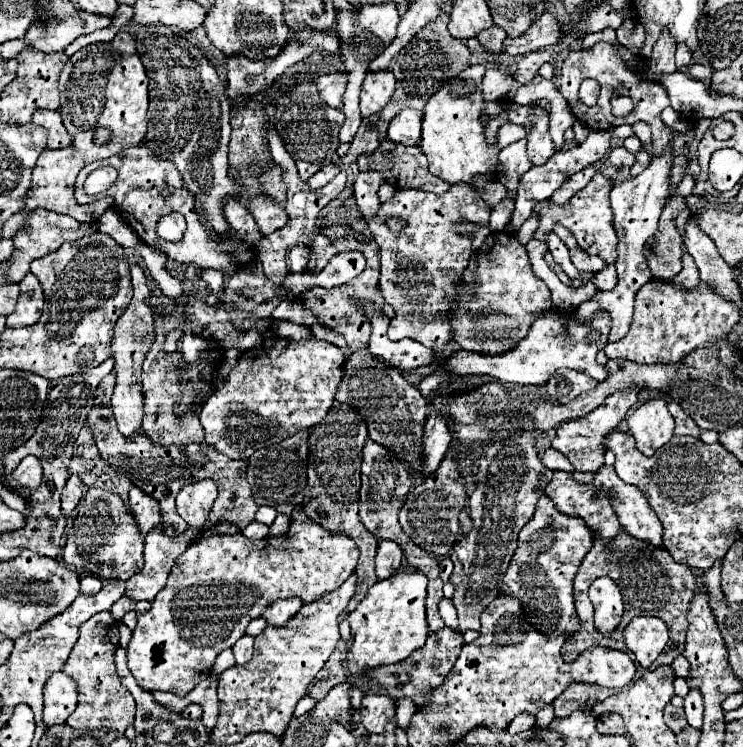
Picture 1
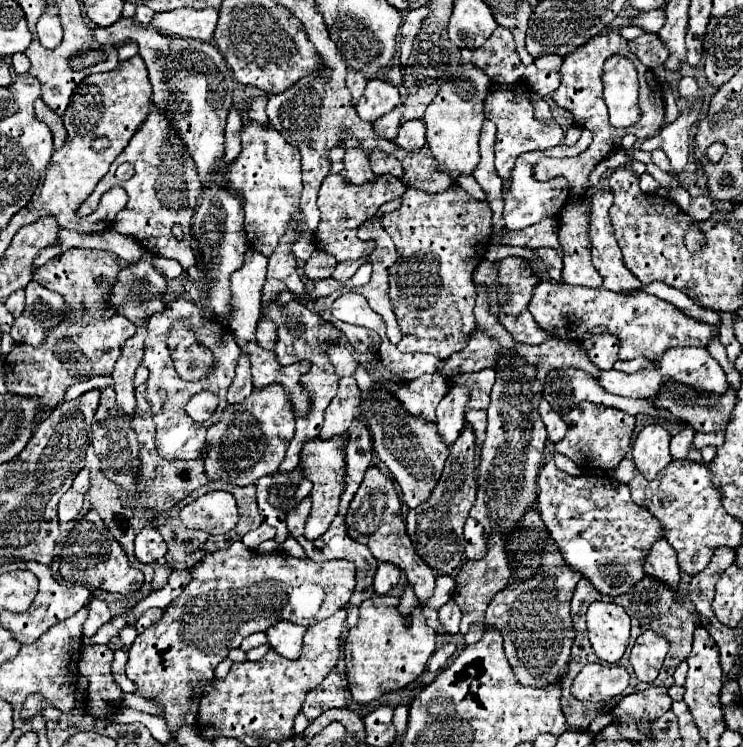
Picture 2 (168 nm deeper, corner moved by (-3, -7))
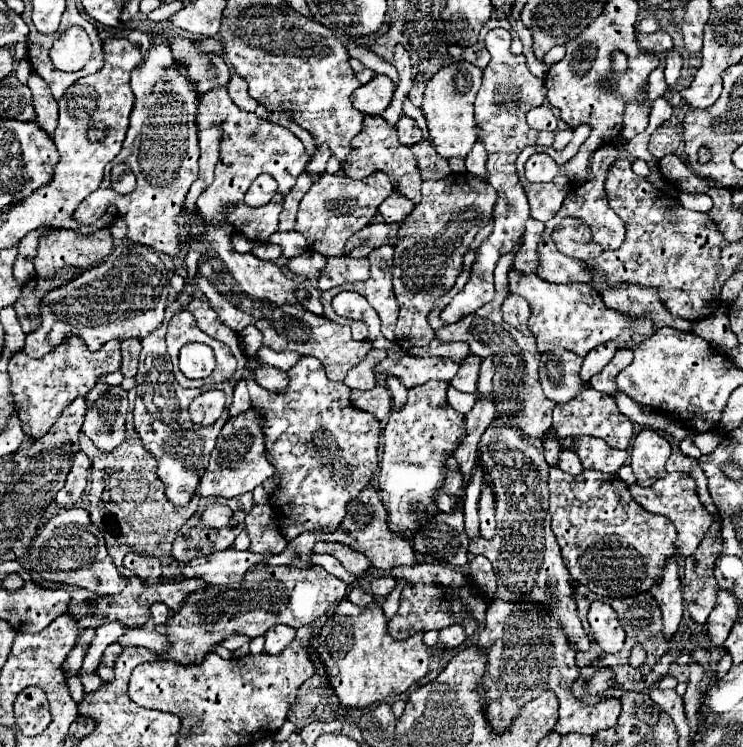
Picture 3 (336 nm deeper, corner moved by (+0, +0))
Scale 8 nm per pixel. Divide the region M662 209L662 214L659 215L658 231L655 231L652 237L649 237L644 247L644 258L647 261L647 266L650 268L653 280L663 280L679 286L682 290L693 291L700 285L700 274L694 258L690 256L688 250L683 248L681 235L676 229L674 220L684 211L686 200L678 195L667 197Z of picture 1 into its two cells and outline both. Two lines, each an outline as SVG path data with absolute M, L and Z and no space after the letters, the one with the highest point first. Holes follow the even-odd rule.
M678 195L667 197L659 215L658 231L649 237L644 247L644 258L653 280L669 282L683 266L683 242L674 220L684 211L686 200Z
M683 248L683 266L676 277L670 279L670 284L679 286L682 290L693 291L700 285L700 274L694 258L690 256L688 250Z

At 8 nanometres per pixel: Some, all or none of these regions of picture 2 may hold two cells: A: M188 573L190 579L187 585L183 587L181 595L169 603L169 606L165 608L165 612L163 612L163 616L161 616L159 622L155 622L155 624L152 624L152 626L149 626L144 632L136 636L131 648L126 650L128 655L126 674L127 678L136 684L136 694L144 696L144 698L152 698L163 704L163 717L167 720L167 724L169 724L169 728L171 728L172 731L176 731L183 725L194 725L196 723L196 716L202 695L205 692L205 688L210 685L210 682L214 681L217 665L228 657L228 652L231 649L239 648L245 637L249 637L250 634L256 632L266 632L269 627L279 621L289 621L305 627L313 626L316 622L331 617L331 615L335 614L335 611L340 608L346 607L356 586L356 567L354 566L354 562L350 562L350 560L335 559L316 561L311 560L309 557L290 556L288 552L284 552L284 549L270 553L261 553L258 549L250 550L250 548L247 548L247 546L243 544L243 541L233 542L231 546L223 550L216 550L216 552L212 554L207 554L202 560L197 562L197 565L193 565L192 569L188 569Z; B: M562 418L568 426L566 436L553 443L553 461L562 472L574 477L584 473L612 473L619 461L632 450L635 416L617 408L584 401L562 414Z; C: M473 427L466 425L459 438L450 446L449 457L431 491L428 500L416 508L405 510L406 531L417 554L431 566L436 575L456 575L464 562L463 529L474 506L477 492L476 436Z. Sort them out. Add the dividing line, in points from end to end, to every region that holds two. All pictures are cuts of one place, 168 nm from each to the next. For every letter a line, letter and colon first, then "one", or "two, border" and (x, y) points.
A: one
B: two, border (555, 453), (558, 452), (566, 455), (583, 473)
C: one

